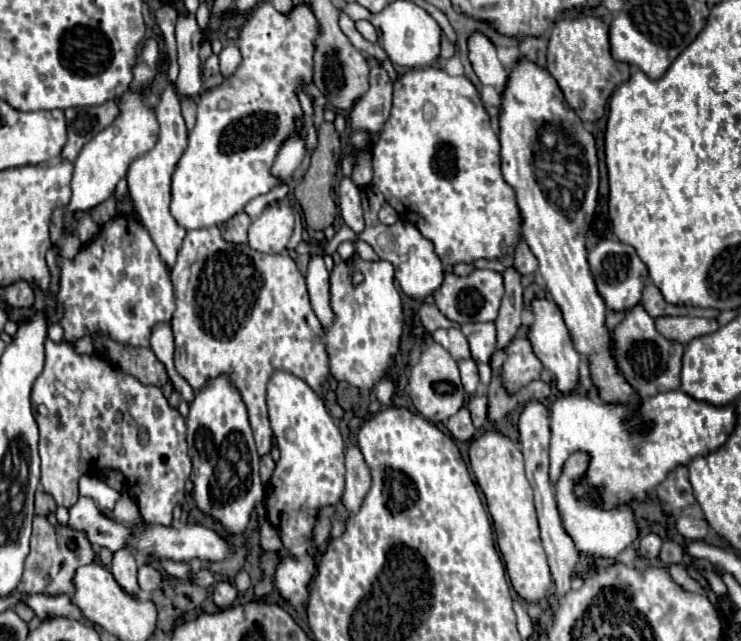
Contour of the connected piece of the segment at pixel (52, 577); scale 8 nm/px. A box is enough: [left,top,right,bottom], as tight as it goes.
[18,516,96,594]

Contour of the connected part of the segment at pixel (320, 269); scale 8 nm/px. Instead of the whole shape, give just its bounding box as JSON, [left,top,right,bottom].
[306,254,334,326]

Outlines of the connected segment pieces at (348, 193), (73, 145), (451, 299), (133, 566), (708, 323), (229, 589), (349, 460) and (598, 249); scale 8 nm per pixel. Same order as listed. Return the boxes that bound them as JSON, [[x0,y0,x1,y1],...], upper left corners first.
[[338,178,364,232],[62,100,120,162],[434,270,504,324],[110,546,138,594],[656,316,720,344],[214,582,238,608],[342,446,370,512],[588,240,646,312]]

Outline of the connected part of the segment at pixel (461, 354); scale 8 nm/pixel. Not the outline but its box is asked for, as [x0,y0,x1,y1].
[448,328,470,360]

